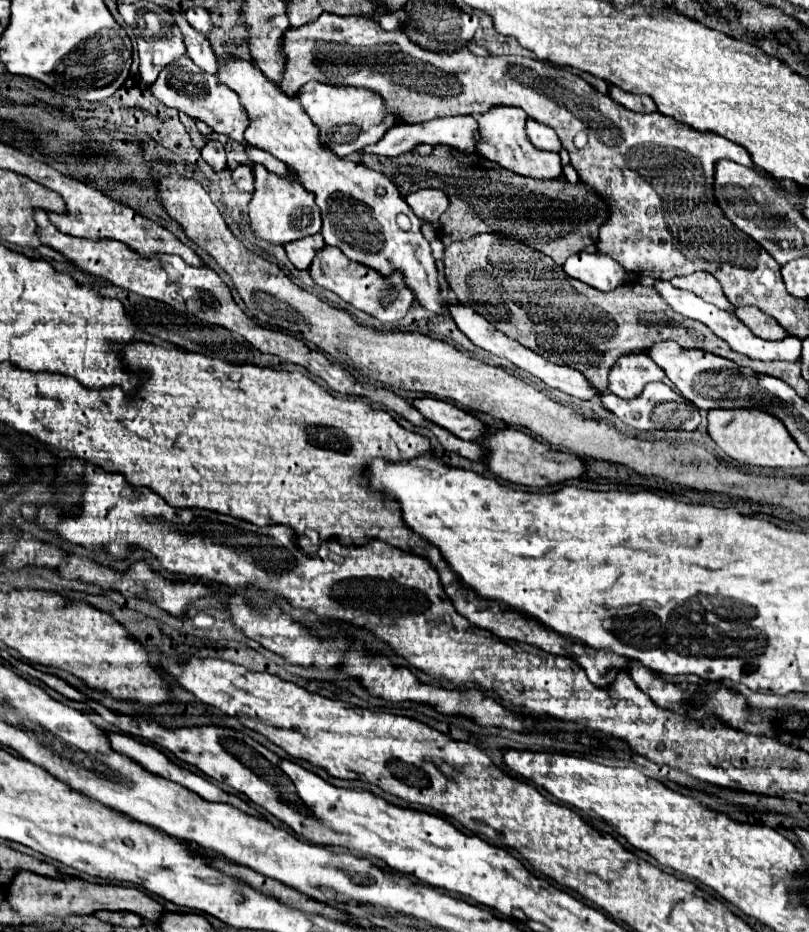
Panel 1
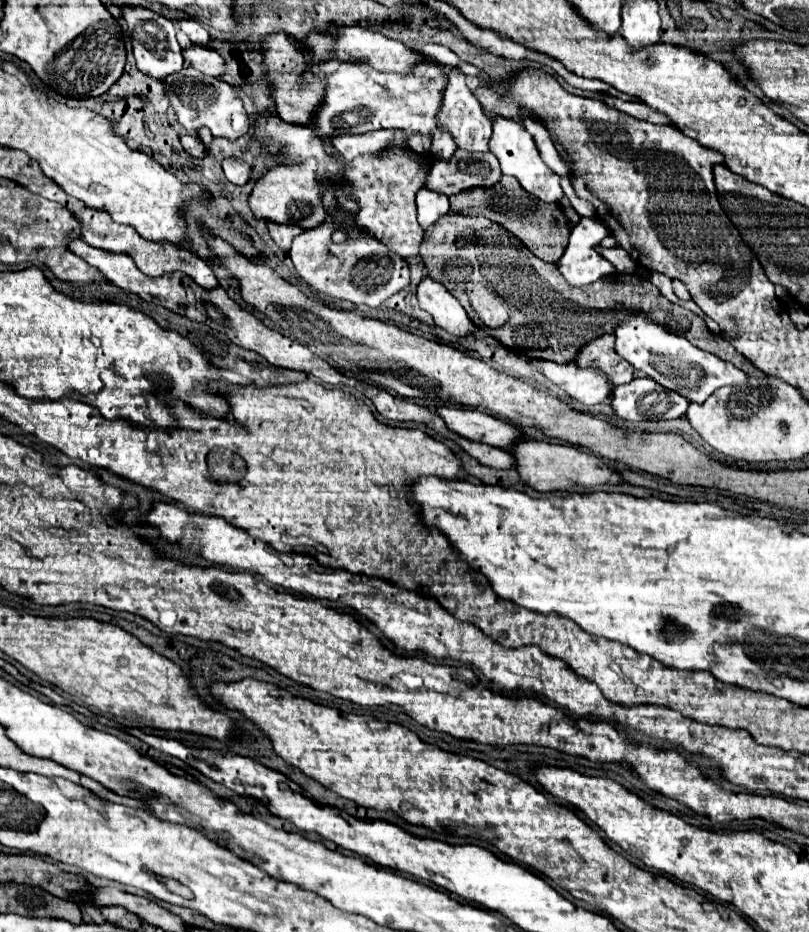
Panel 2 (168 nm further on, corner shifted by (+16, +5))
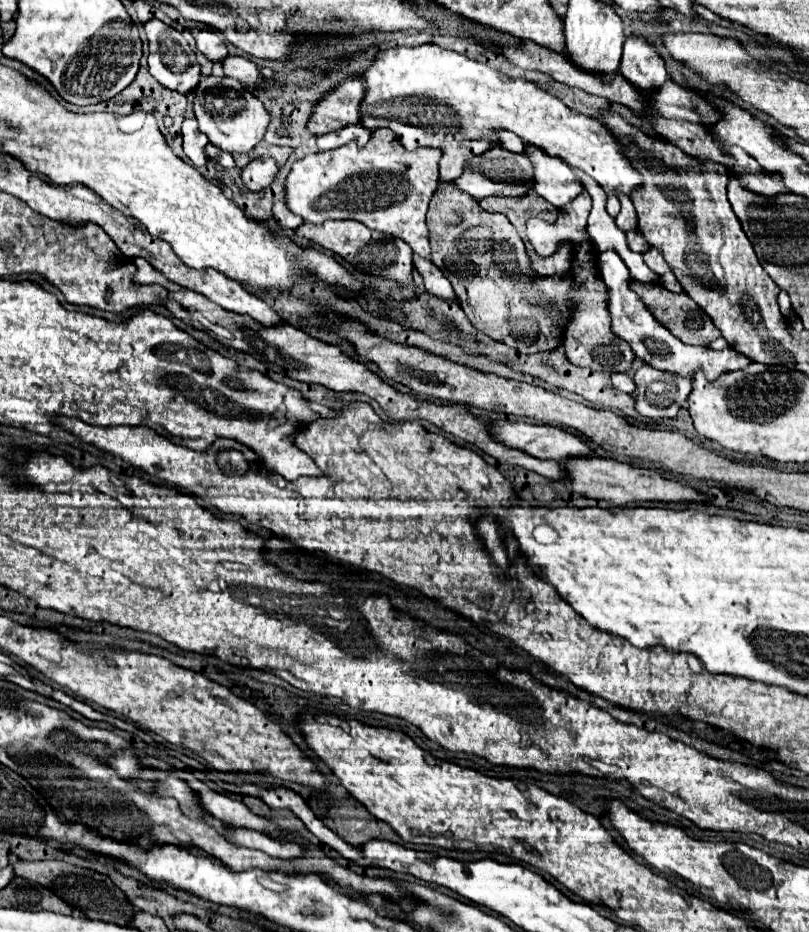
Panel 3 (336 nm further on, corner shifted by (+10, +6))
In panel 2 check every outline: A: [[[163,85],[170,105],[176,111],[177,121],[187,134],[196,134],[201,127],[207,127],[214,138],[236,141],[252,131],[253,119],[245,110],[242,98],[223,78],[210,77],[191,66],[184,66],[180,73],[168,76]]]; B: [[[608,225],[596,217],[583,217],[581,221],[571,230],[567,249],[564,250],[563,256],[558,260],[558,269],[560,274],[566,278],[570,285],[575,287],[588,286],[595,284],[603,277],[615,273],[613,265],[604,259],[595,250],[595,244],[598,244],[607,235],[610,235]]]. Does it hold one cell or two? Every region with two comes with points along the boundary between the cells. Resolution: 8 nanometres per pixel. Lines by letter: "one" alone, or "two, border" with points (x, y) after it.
A: one
B: one

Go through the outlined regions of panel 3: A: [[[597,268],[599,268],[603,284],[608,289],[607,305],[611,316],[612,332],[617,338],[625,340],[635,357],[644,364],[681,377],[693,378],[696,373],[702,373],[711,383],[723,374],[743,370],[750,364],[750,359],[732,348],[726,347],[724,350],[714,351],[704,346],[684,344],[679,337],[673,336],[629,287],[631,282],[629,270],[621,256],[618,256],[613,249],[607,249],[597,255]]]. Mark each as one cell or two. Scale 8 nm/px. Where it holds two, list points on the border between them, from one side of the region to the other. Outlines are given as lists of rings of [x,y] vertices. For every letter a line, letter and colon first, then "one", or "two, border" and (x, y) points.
A: one

